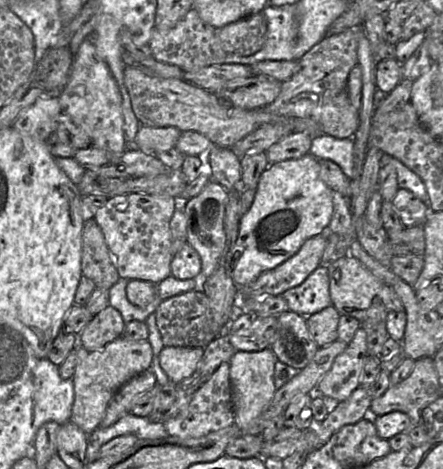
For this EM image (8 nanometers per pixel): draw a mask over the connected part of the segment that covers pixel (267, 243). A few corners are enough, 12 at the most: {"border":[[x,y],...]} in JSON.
{"border":[[307,153],[269,165],[241,216],[246,286],[329,225],[333,190]]}

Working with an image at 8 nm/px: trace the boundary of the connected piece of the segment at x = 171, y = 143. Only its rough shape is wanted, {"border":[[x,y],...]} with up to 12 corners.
{"border":[[140,125],[135,142],[148,154],[175,148],[176,127]]}

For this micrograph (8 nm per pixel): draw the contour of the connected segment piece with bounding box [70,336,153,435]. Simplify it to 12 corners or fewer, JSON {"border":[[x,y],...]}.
{"border":[[147,339],[78,344],[70,421],[89,435],[113,395],[151,368]]}

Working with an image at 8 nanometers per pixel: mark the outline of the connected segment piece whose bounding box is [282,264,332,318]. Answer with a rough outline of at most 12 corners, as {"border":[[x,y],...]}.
{"border":[[327,265],[282,293],[307,318],[332,305]]}

